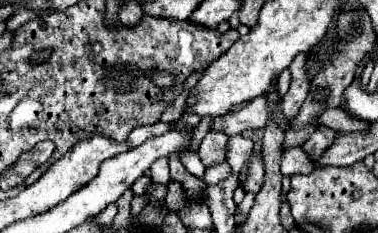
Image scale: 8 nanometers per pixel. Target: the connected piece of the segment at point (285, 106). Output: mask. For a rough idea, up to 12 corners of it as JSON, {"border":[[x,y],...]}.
{"border":[[307,53],[289,66],[292,78],[282,97],[283,114],[298,114],[309,92]]}

